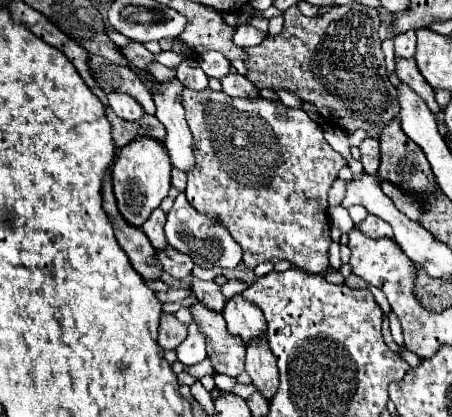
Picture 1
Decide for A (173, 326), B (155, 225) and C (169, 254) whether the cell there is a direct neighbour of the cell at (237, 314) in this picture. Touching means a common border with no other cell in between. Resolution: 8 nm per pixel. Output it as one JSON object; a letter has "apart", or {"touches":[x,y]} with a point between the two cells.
{"A":"apart","B":"apart","C":"apart"}

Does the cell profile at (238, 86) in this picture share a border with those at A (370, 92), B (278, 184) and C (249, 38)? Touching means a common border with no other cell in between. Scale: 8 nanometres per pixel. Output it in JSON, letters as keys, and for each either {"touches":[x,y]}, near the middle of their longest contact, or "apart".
{"A":{"touches":[252,82]},"B":{"touches":[239,97]},"C":"apart"}

